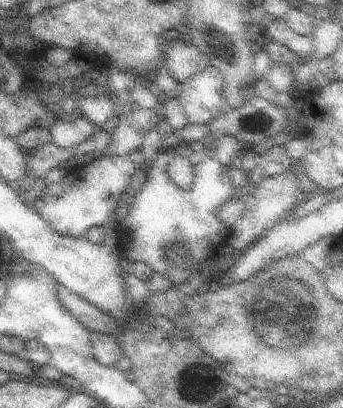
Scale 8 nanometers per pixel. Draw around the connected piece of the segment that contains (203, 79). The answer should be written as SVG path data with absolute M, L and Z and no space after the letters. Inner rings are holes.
M205 68L203 72L179 84L179 104L185 110L189 124L209 124L219 112L225 110L227 102L223 98L225 78L215 68Z

